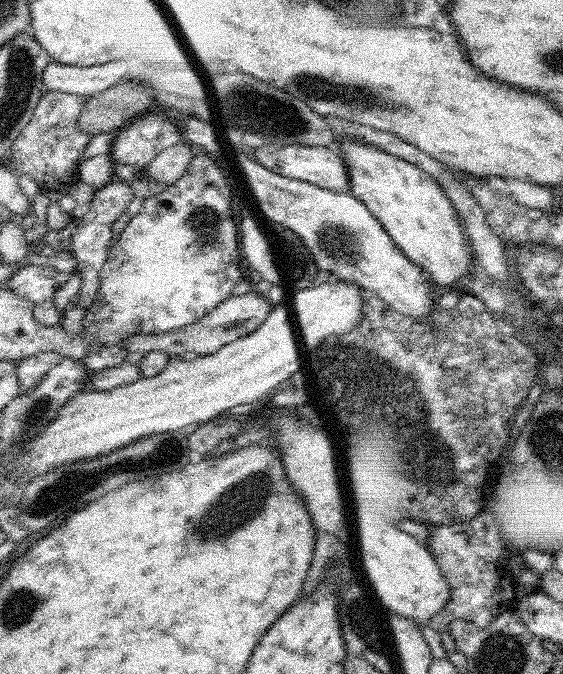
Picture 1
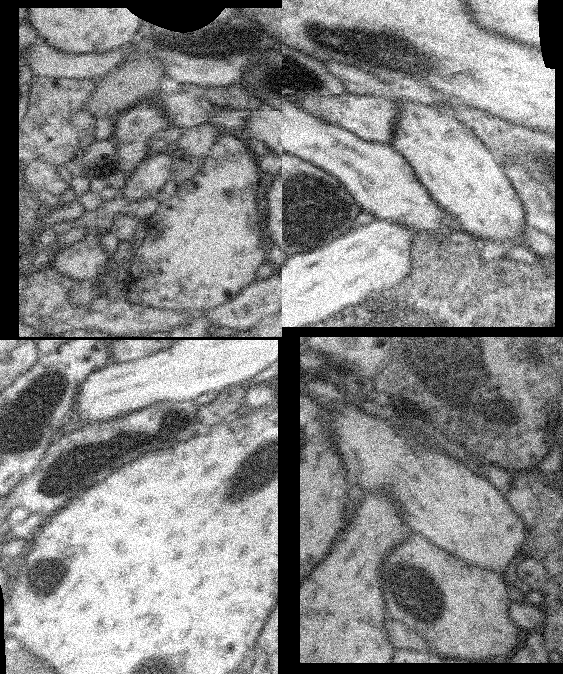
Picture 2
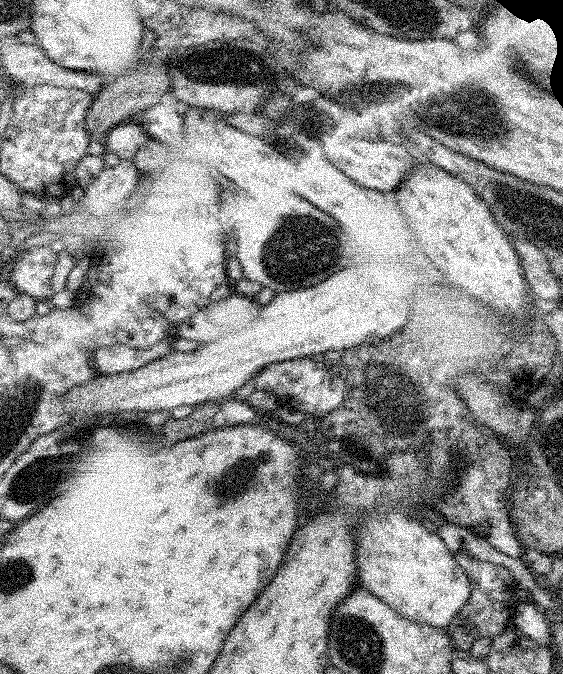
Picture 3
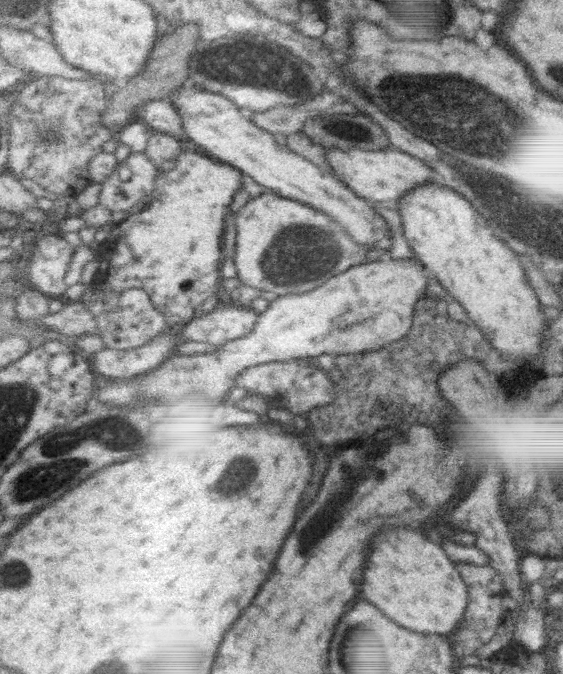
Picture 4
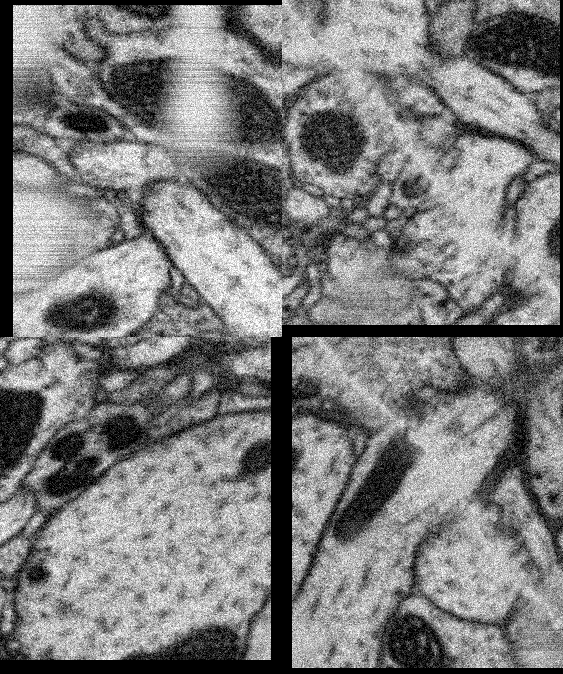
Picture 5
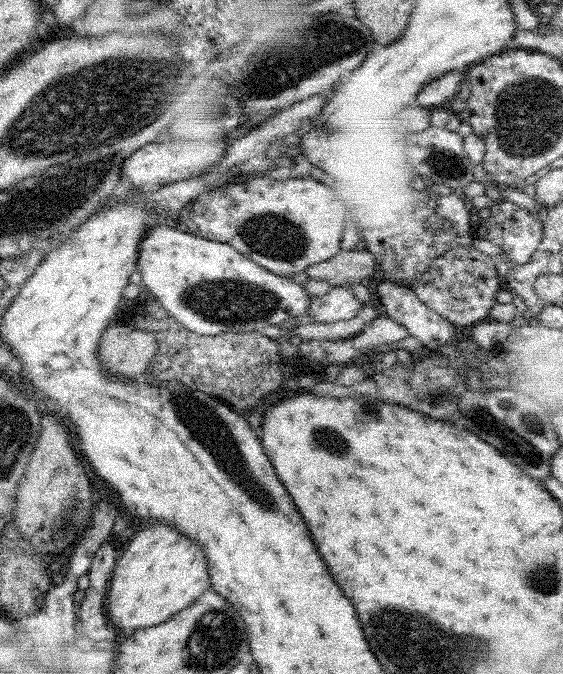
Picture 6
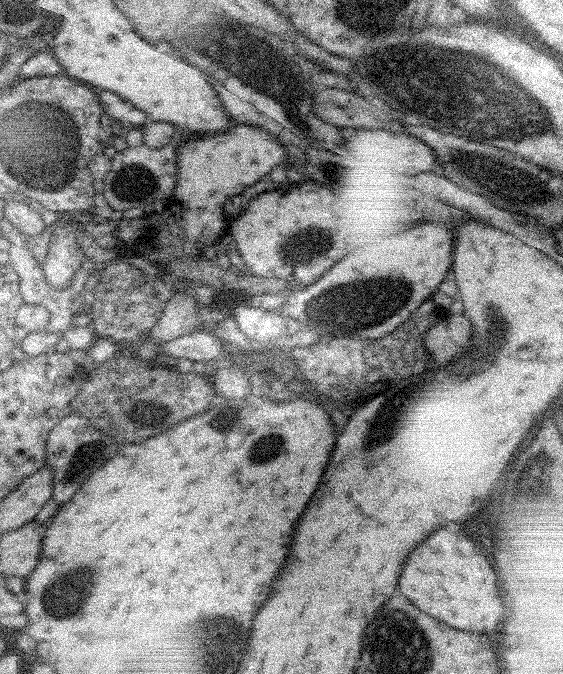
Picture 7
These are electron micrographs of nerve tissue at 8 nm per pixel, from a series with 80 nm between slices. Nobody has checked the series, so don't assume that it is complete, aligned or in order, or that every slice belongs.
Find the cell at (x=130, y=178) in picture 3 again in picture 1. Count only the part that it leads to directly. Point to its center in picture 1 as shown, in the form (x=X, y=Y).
(x=92, y=242)

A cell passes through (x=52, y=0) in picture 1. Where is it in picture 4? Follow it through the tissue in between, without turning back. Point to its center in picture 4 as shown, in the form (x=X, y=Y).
(x=95, y=27)

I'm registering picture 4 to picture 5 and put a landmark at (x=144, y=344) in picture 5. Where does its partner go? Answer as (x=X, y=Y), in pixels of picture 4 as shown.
(x=139, y=349)

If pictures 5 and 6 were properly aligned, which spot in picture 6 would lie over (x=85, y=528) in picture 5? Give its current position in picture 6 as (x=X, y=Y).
(x=520, y=506)

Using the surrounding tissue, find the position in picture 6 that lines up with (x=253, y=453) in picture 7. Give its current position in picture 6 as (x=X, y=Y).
(x=337, y=441)

